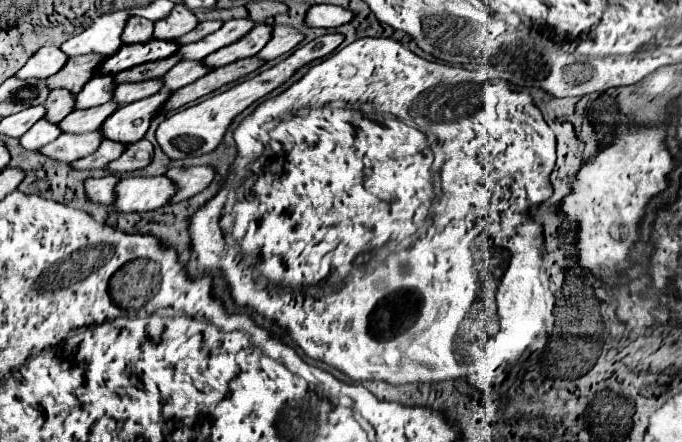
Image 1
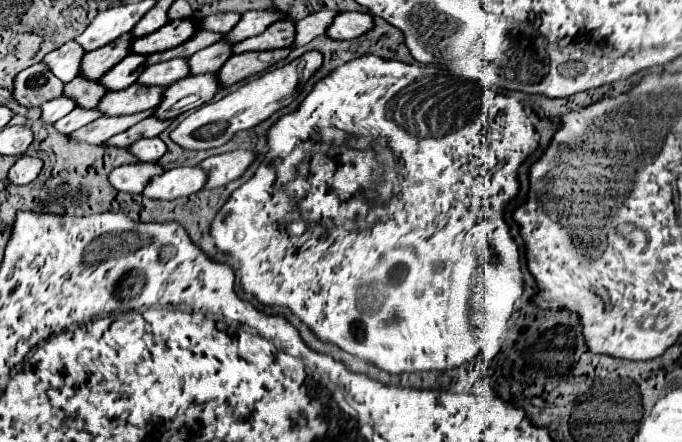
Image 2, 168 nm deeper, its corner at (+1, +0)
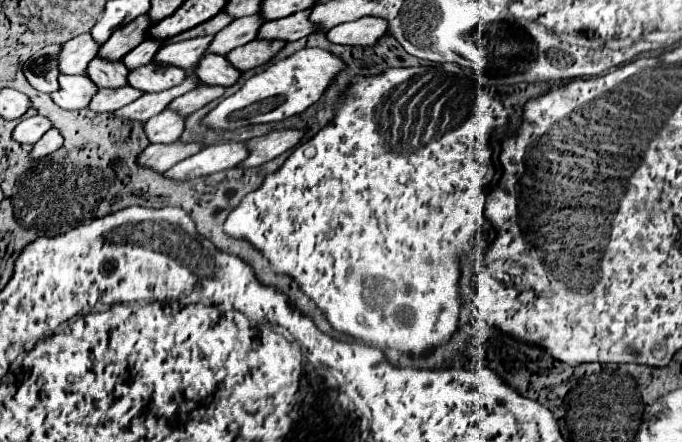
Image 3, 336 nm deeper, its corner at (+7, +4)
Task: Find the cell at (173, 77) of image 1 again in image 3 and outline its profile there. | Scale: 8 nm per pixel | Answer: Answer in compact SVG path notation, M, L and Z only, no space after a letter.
M259 14L247 16L247 18L237 18L235 24L229 24L229 28L223 28L215 40L209 46L209 52L213 54L227 54L233 48L247 44L251 40L255 40L259 28L265 24L265 20Z

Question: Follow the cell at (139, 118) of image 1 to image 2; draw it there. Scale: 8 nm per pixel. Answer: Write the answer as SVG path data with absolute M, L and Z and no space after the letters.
M199 74L199 76L185 76L183 80L171 84L163 90L161 102L153 110L153 118L171 120L179 114L191 112L205 102L209 102L215 92L219 90L215 74Z

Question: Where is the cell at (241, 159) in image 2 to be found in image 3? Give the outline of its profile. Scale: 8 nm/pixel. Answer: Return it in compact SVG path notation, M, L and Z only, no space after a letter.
M287 128L287 130L273 130L265 136L253 138L249 140L249 158L245 162L241 162L239 166L243 168L251 168L251 166L261 166L273 158L277 158L279 154L295 148L299 144L299 140L305 136L305 130L297 130L297 128Z

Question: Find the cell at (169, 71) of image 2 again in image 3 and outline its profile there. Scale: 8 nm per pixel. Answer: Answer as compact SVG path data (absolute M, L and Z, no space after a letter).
M213 34L191 38L191 40L181 40L175 44L167 44L165 48L161 48L157 52L155 62L173 64L173 66L181 66L181 68L189 70L189 68L197 66L199 60L205 56L211 40L213 40Z

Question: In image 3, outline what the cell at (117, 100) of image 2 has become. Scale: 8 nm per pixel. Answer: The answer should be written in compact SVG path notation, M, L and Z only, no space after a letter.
M145 64L129 74L129 84L135 88L143 88L143 92L161 92L165 88L173 88L185 80L187 72L181 70L179 66L169 66L169 64Z

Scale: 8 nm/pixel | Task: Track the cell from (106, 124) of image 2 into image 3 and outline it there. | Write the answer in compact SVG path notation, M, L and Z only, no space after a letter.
M189 72L187 78L179 86L173 86L173 88L163 90L163 92L143 94L141 98L137 98L135 102L127 104L125 108L117 110L115 114L121 116L121 118L127 118L127 120L147 122L151 116L157 116L159 112L163 112L171 100L175 100L177 96L181 96L181 94L185 94L185 92L197 88L197 86L199 86L199 78L193 72Z

